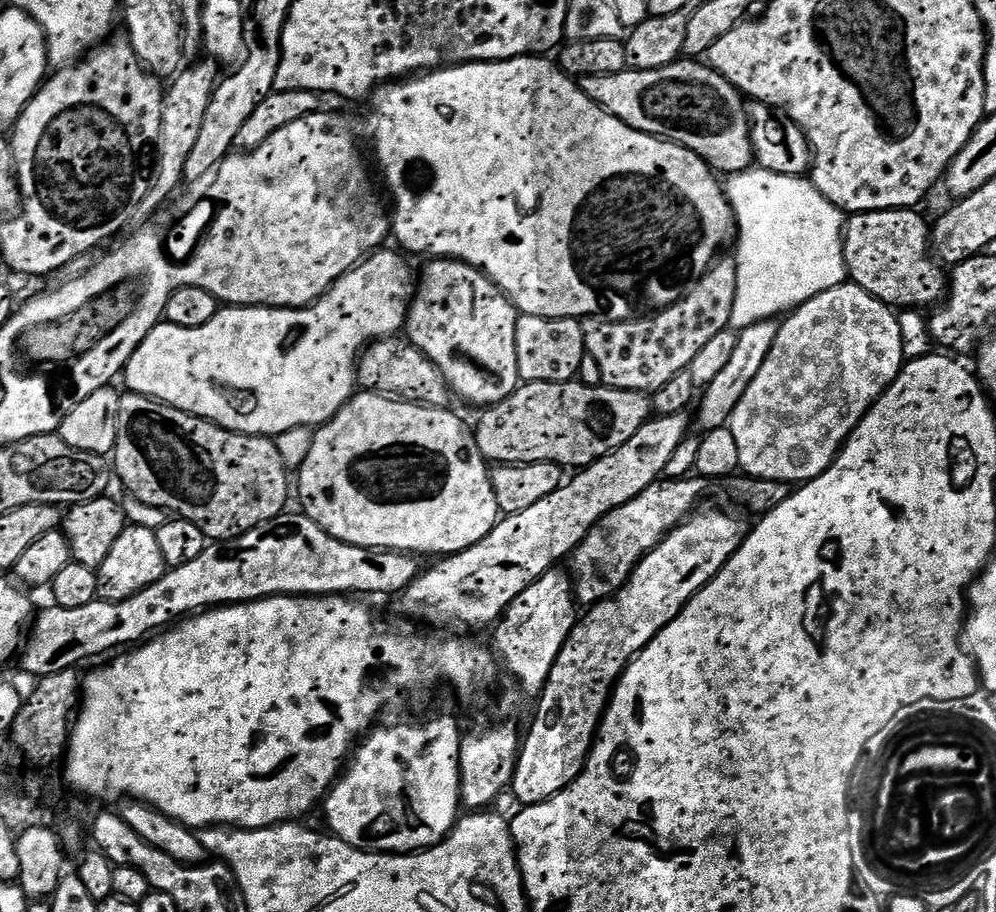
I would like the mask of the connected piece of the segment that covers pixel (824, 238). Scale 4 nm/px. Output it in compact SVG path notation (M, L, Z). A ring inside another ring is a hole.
M753 166L745 172L731 173L726 180L726 191L738 225L734 253L738 270L738 294L734 294L734 310L730 310L730 325L733 329L739 330L754 326L754 322L776 320L791 314L810 298L826 290L834 290L834 286L848 280L848 271L844 265L845 213L835 208L812 185L811 179L774 174L765 168Z

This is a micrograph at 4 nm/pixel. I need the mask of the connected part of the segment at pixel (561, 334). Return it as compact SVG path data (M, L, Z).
M521 315L516 321L518 374L523 383L558 382L566 384L580 375L584 351L582 326L576 318L538 318Z

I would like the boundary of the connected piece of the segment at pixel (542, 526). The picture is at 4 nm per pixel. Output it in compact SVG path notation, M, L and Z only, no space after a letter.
M687 411L678 414L666 414L665 416L653 415L627 442L622 442L618 450L607 452L602 458L598 458L592 464L579 469L576 477L569 479L560 485L554 494L542 498L542 502L522 510L522 514L510 514L496 521L494 530L482 538L474 546L470 546L461 552L455 552L452 556L437 559L433 568L425 567L417 576L409 588L405 588L399 597L400 604L408 616L416 620L429 620L432 624L465 624L468 628L484 628L495 625L504 612L535 580L541 578L557 567L559 560L567 561L572 552L588 536L588 531L596 525L610 510L618 510L618 506L626 506L646 486L650 486L655 480L664 476L666 465L678 446L690 434L688 428L690 416Z

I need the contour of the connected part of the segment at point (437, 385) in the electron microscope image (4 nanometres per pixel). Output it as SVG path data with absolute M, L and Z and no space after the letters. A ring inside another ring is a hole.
M399 335L373 340L361 352L356 365L356 382L361 389L383 392L386 396L408 400L411 404L425 404L427 408L448 408L448 400L453 399L452 389L448 387L446 378L442 378L438 366L434 366L434 362L430 362L418 346Z

